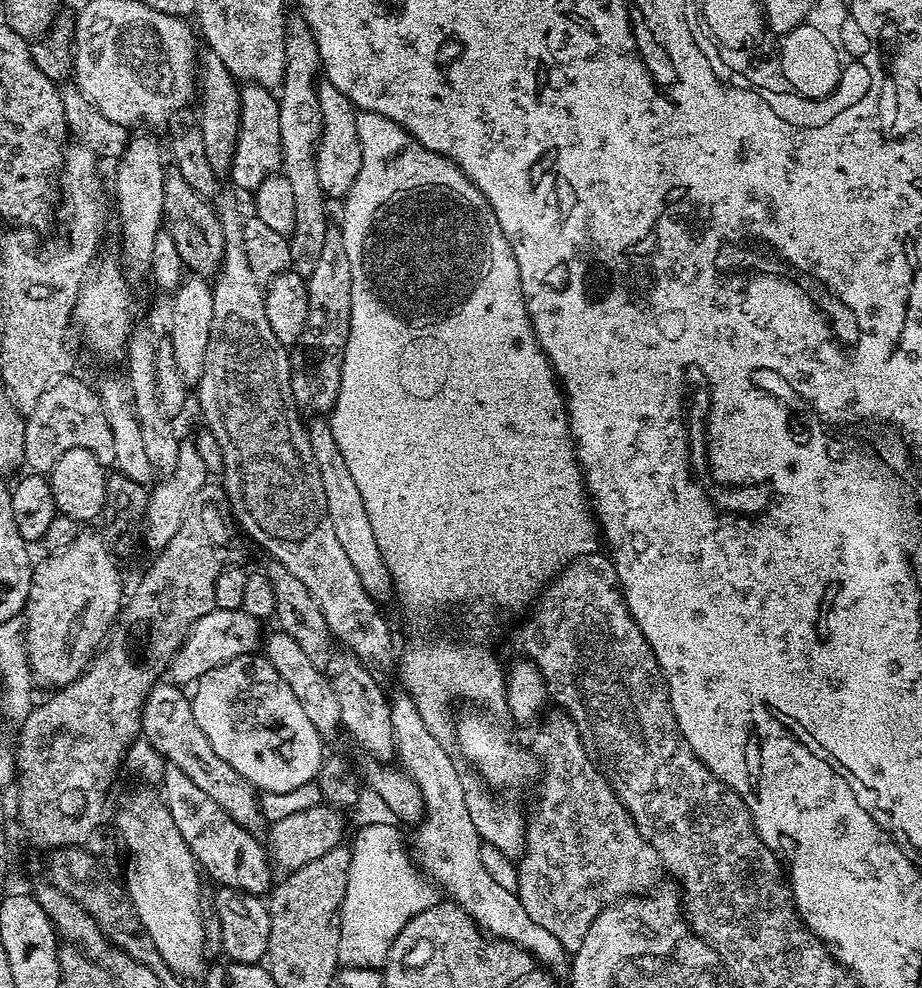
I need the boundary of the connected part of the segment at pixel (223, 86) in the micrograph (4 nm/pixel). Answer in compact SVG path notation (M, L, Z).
M207 50L198 56L198 105L200 121L198 127L202 134L202 143L206 145L206 158L217 177L224 178L232 171L234 146L238 142L240 129L240 88L235 76L226 70L222 58Z

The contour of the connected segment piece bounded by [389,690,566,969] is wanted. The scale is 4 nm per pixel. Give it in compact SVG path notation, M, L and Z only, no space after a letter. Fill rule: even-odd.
M403 690L397 692L389 703L390 722L396 739L395 759L399 767L412 776L414 782L418 782L424 803L424 820L415 825L412 844L410 840L410 852L419 871L441 889L444 887L448 891L447 899L466 910L481 932L520 945L531 954L533 961L540 963L541 960L544 963L541 965L553 969L563 964L565 967L566 953L562 942L558 942L554 934L549 934L544 927L538 926L538 922L534 922L534 918L530 918L530 914L526 914L522 902L509 885L507 888L488 873L484 856L480 853L480 835L478 830L474 830L474 822L470 822L470 810L466 810L462 772L456 769L451 754L444 749L445 741L426 730L426 722L422 722L422 714L418 714L418 706L414 706L408 693Z

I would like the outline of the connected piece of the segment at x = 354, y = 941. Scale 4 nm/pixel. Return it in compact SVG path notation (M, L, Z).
M368 824L350 844L350 878L340 907L338 942L338 958L349 968L383 969L392 940L398 938L402 926L438 903L433 881L421 875L407 855L403 856L406 844L400 841L401 829L392 824Z

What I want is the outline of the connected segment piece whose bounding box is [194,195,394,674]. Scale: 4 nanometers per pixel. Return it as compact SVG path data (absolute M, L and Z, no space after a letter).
M222 196L219 197L221 205L219 204L218 215L222 226L222 234L224 235L224 261L220 263L220 271L216 273L212 284L214 306L212 307L212 317L210 318L210 342L206 342L206 362L202 366L202 378L194 386L194 400L200 403L200 412L204 415L203 427L213 432L214 437L217 438L218 444L222 448L222 462L224 463L222 487L225 494L228 495L228 506L232 510L232 518L236 521L241 533L249 541L252 539L258 547L265 548L277 560L275 563L279 567L285 568L290 574L294 574L294 578L298 578L298 582L302 582L302 586L306 586L306 590L310 590L314 602L318 602L318 606L326 618L326 626L332 631L333 637L339 643L341 640L348 647L347 651L351 655L355 656L360 663L376 674L379 673L379 668L388 668L391 664L393 667L392 632L388 629L387 620L380 614L380 606L377 601L373 600L372 595L366 590L366 586L362 586L362 581L359 580L358 574L354 571L350 558L346 558L346 553L343 552L341 544L338 543L338 538L334 535L334 526L330 526L330 514L326 510L326 494L322 491L322 474L318 474L318 462L314 462L314 450L310 450L308 429L305 421L303 419L300 421L302 412L301 409L296 407L296 399L292 393L290 352L286 345L278 342L278 338L274 338L274 330L270 330L270 322L266 319L266 306L264 305L265 289L262 287L261 281L257 280L255 274L250 270L250 262L246 262L246 250L242 242L242 230L244 229L242 215L240 216L239 210L232 205L230 197Z

